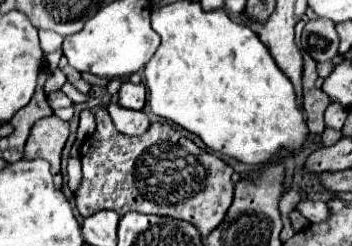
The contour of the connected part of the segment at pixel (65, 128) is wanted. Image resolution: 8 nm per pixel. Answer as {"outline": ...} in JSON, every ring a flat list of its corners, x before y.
{"outline":[[51,115,47,119,39,119,39,123,33,125,29,139,25,143,23,159,45,159,51,163,53,183,57,189,61,189,61,149,69,137,69,123,61,121,59,117]]}

